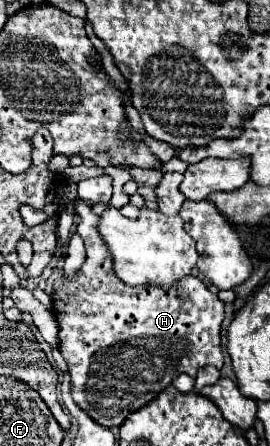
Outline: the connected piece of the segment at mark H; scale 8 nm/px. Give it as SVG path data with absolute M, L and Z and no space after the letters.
M83 201L75 203L75 211L81 215L81 223L77 225L77 233L81 235L83 243L85 243L85 263L81 265L81 269L77 271L77 275L73 275L71 279L65 277L57 277L53 283L53 311L55 311L55 319L59 323L59 351L65 357L67 365L69 365L69 373L71 373L71 395L73 401L91 417L97 419L97 423L101 423L103 427L119 427L131 413L135 413L137 409L145 407L149 401L153 401L161 391L165 391L171 381L175 379L177 373L187 373L189 377L195 377L195 373L205 367L205 365L213 365L217 369L223 367L223 351L221 351L221 323L225 319L225 311L223 311L223 303L217 299L217 295L213 295L205 283L201 279L197 279L195 275L187 275L185 279L179 279L177 283L173 283L171 287L129 287L125 283L121 283L121 279L117 279L117 275L113 275L113 265L109 263L109 253L105 251L105 243L101 243L101 235L97 235L97 219L99 215L95 215L91 211L89 205L85 205Z

